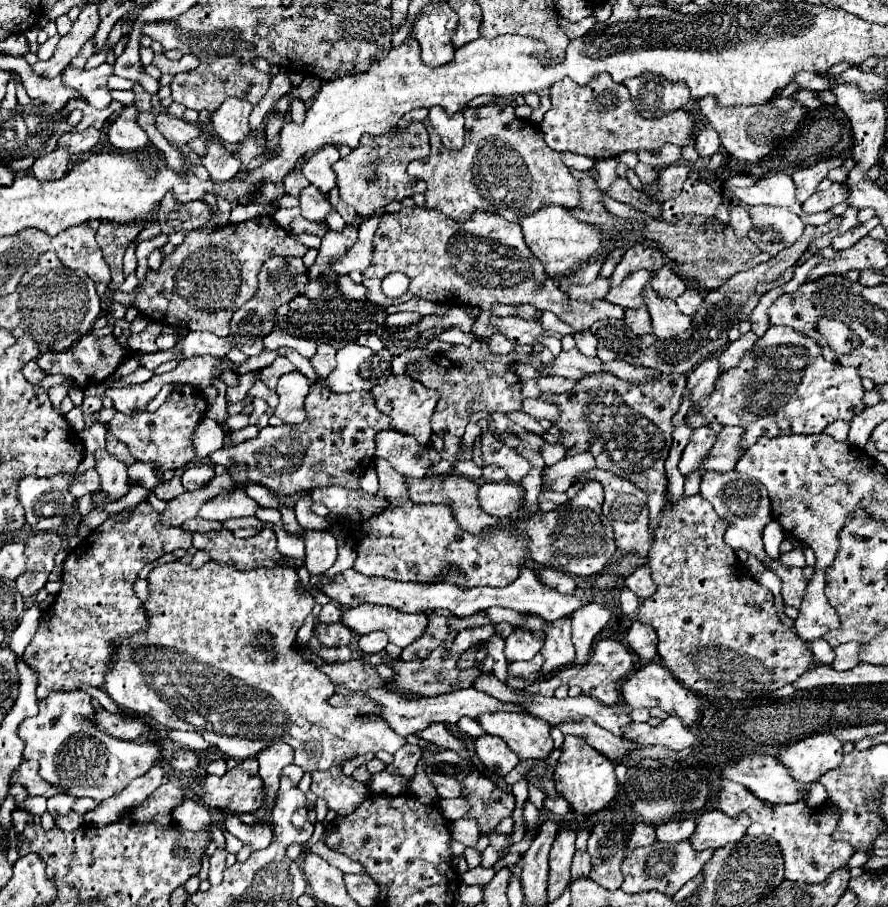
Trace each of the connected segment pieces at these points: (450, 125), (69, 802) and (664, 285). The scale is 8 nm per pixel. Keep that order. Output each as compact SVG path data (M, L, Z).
M440 106L430 108L430 124L440 134L446 148L460 148L464 146L464 116L462 112L456 112L454 116L448 116Z
M56 794L52 798L48 798L48 812L56 818L56 816L66 816L68 812L72 812L74 800L70 794Z
M660 268L654 272L652 278L652 288L656 290L656 294L660 294L660 298L664 300L676 300L680 294L684 294L684 290L688 288L686 282L672 270L672 268Z

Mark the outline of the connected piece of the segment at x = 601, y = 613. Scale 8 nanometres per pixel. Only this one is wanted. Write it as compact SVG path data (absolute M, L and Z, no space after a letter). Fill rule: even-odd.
M590 602L572 614L572 642L576 646L576 664L584 664L588 660L594 636L606 626L612 616L612 610L606 604L598 602Z

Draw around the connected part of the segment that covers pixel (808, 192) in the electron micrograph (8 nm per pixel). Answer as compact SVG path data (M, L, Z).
M828 158L828 160L816 162L814 166L796 170L794 172L794 182L796 182L798 202L804 202L806 198L810 198L816 192L816 186L826 178L826 174L832 168L838 168L840 164L842 164L842 158Z

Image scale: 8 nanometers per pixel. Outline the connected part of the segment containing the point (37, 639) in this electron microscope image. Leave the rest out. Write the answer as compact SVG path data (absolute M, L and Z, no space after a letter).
M142 502L122 520L108 518L76 546L78 550L68 554L62 570L62 588L54 604L42 614L38 632L22 656L36 670L38 700L48 698L50 692L76 690L82 684L104 686L104 674L112 662L116 642L138 634L146 626L148 616L134 592L138 572L146 562L190 546L190 532L178 526L164 526L160 514L148 502Z

